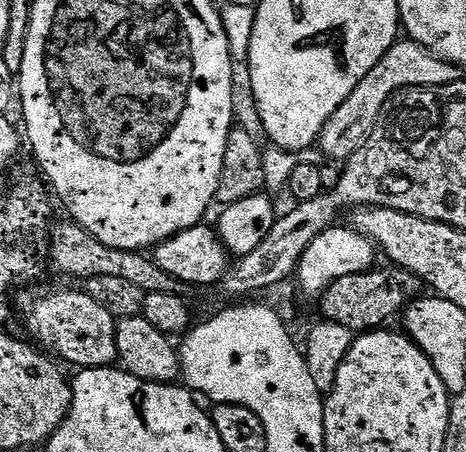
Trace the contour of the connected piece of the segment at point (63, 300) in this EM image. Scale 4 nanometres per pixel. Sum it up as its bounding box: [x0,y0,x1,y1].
[18,288,118,370]

